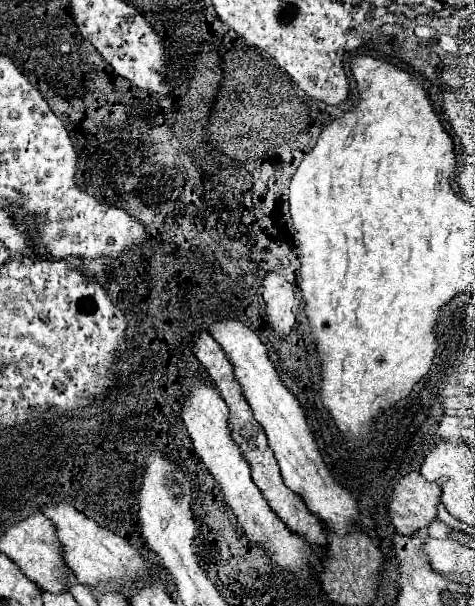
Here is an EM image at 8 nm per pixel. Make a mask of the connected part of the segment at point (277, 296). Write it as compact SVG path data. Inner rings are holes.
M268 273L262 281L262 299L266 303L266 323L270 329L276 331L278 337L288 337L294 327L294 287L282 279L278 273Z

